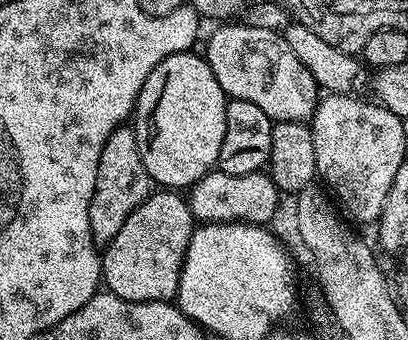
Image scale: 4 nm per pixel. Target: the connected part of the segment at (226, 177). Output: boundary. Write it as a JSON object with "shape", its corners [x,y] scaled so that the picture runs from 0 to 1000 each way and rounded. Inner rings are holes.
{"shape":[[[539,500],[510,506],[490,532],[480,532],[461,562],[466,621],[488,659],[500,656],[620,656],[659,659],[659,644],[681,621],[681,547],[650,500],[618,509],[549,509]]]}

